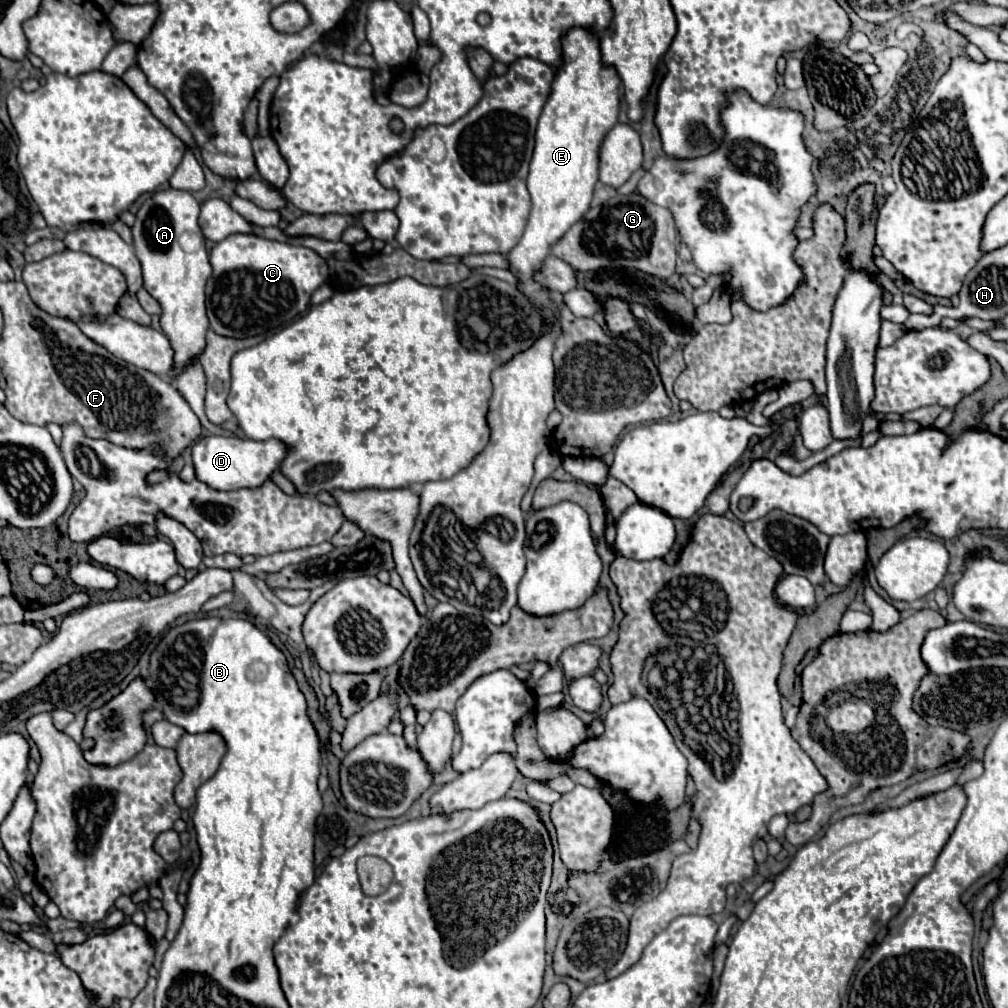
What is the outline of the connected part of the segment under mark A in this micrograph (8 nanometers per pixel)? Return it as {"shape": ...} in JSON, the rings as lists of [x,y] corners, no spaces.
{"shape":[[[161,189],[147,197],[133,225],[133,245],[143,267],[143,287],[161,303],[161,327],[175,351],[175,367],[183,367],[193,355],[205,347],[205,331],[209,329],[205,313],[205,281],[211,265],[205,237],[197,225],[199,203],[189,191]]]}

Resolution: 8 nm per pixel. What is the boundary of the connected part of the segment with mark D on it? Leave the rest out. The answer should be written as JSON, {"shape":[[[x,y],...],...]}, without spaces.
{"shape":[[[207,435],[201,437],[193,447],[193,465],[199,481],[205,481],[213,489],[219,491],[235,491],[235,489],[257,489],[265,481],[271,479],[273,473],[281,469],[281,457],[285,457],[285,445],[277,439],[269,441],[253,441],[241,437],[223,437],[223,435]]]}

